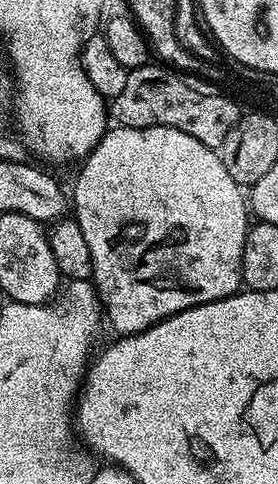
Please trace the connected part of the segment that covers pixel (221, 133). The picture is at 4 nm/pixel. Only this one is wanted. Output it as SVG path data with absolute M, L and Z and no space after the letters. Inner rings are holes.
M149 62L133 68L126 78L122 94L110 101L110 116L121 128L173 128L198 138L202 146L213 150L223 149L224 140L238 123L242 109L220 92L207 92L200 83L181 74L171 66Z

